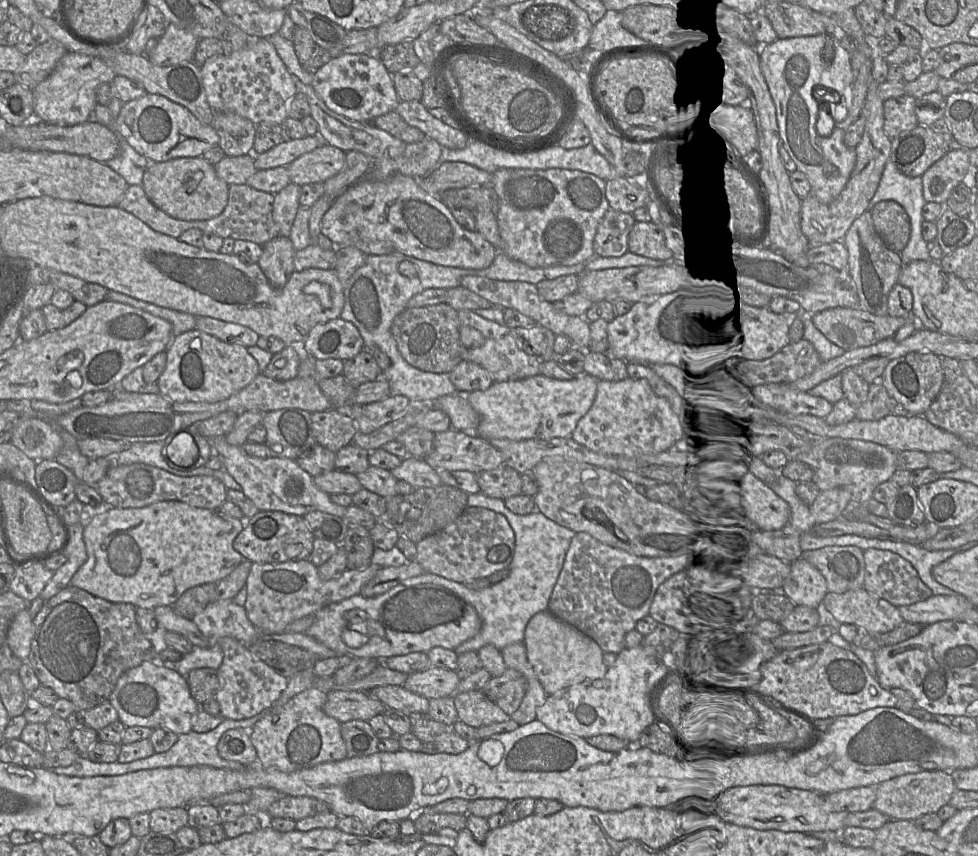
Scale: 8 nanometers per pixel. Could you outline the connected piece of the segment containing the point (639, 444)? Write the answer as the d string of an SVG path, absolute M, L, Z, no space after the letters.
M645 379L599 380L594 402L578 421L572 439L589 450L607 455L636 457L659 453L685 438L682 410L655 394Z

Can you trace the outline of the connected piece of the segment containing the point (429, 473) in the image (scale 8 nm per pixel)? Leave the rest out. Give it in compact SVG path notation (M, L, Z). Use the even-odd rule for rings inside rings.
M407 456L401 460L401 464L390 471L399 481L405 481L414 488L436 487L442 485L442 480L424 459Z

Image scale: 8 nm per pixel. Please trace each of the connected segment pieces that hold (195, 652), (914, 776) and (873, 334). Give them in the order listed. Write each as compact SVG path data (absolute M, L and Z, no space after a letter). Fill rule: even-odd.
M209 639L206 648L194 646L188 654L182 655L178 661L164 661L163 666L176 671L186 677L191 670L198 668L212 668L217 670L223 660L223 651L217 639Z
M925 771L910 773L887 780L877 787L876 800L872 808L885 814L890 820L911 820L928 814L937 813L948 804L957 791L951 772Z
M836 307L826 309L811 316L815 327L832 343L843 350L870 346L881 340L892 338L895 333L912 318L878 316L861 308Z

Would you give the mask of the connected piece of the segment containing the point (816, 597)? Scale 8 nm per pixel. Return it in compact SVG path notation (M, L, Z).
M799 558L790 563L790 572L781 585L781 592L794 606L817 609L828 590L820 571L803 558Z

